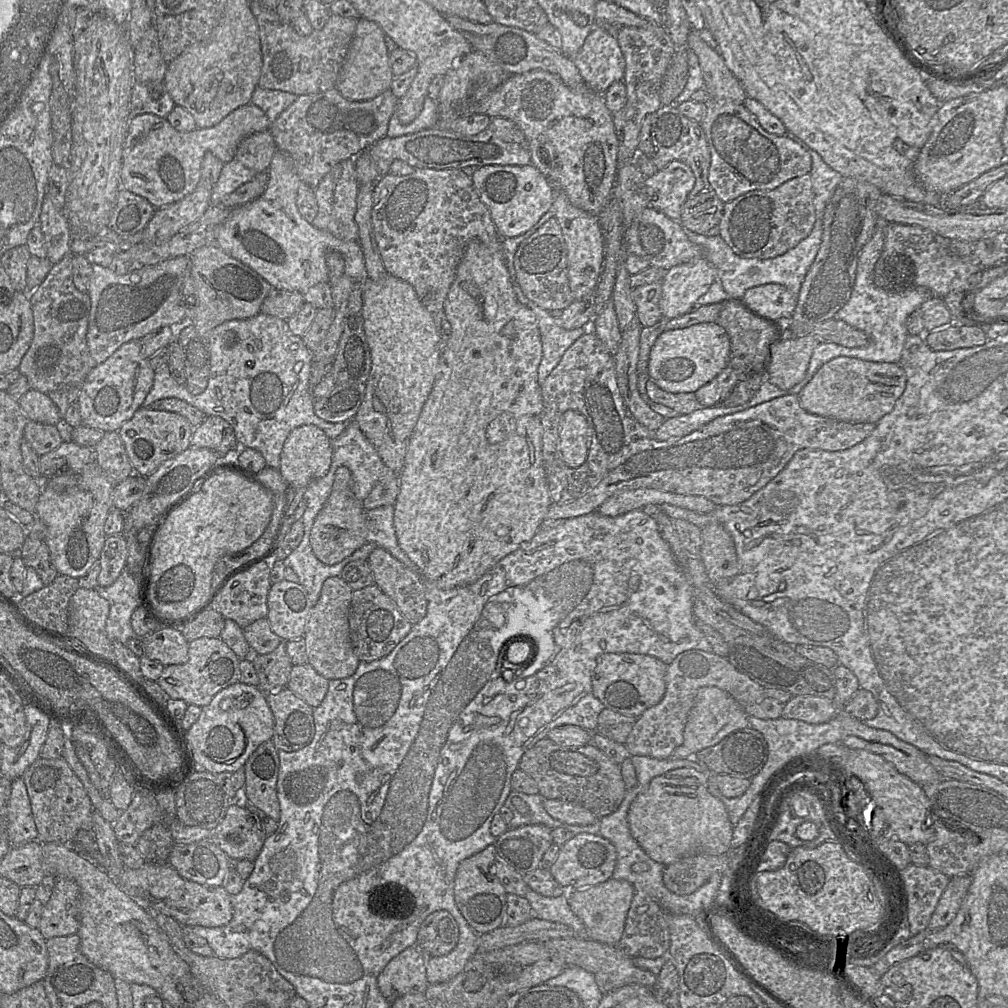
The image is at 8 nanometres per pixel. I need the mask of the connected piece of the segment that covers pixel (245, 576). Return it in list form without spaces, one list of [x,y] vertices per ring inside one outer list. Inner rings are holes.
[[[262,561],[249,570],[234,576],[218,594],[211,609],[222,614],[225,619],[234,620],[242,628],[258,619],[266,618],[268,614],[267,598],[272,585],[270,572],[270,561]]]

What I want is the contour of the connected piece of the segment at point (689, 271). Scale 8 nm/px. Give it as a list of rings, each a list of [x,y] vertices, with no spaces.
[[[699,258],[670,268],[661,281],[659,307],[666,320],[682,316],[697,306],[697,300],[704,295],[717,280],[717,271],[706,259]]]

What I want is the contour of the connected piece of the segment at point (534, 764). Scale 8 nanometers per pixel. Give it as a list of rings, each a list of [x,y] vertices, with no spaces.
[[[545,737],[525,751],[518,768],[536,782],[538,793],[543,798],[576,803],[598,818],[616,811],[627,791],[620,765],[593,743],[584,746],[561,746]]]

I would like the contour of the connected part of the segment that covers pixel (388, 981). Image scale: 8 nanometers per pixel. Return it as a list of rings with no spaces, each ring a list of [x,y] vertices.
[[[414,945],[391,959],[377,979],[378,988],[388,1002],[392,1003],[408,993],[425,993],[429,984],[426,957],[427,955]]]

